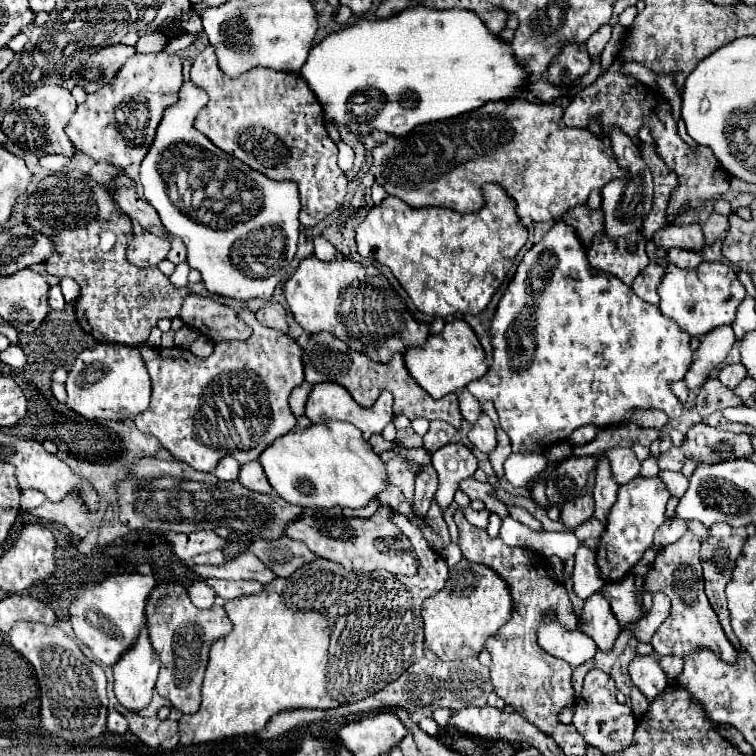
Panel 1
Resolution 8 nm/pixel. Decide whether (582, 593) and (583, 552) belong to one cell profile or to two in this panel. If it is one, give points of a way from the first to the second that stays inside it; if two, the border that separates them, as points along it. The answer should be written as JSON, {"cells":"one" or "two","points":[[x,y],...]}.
{"cells":"one","points":[[581,587]]}

